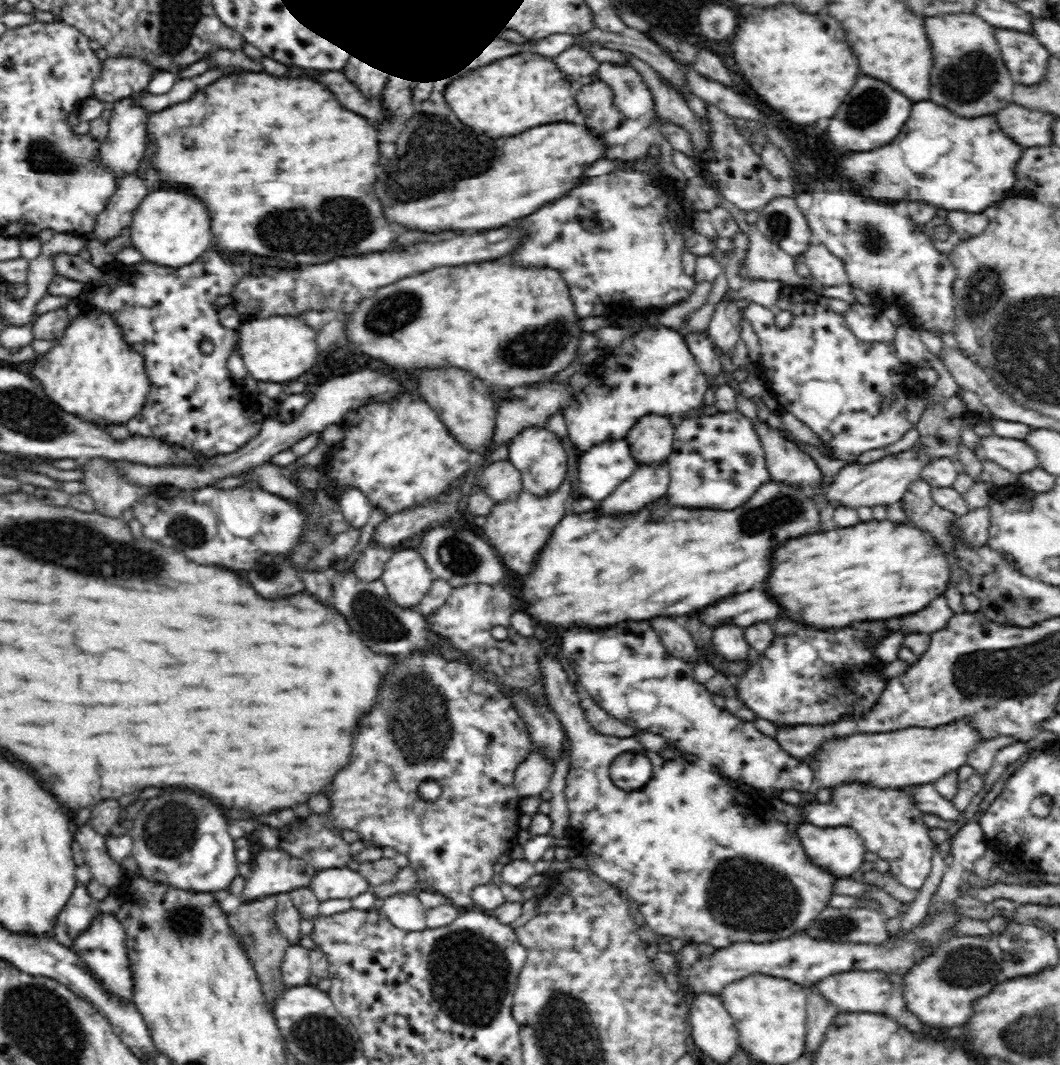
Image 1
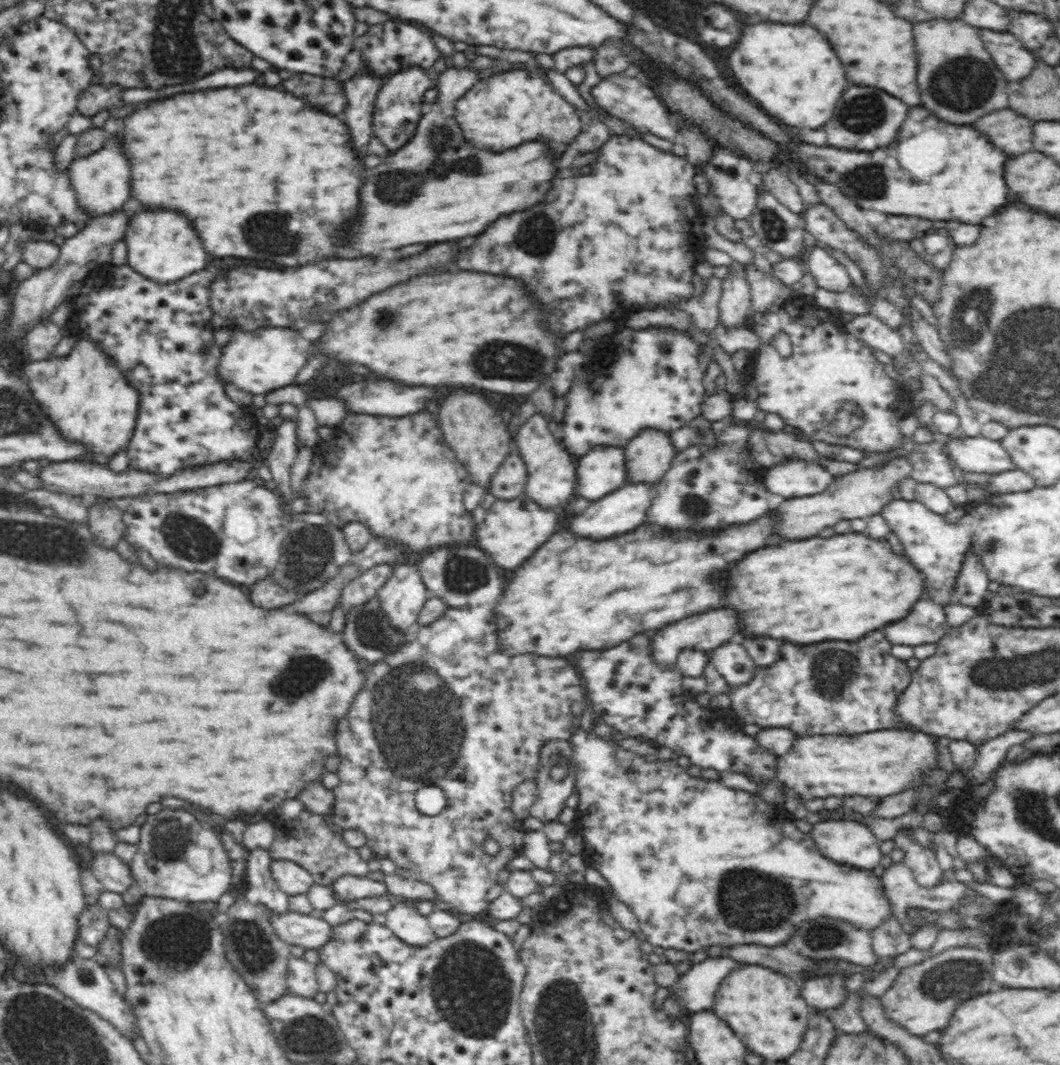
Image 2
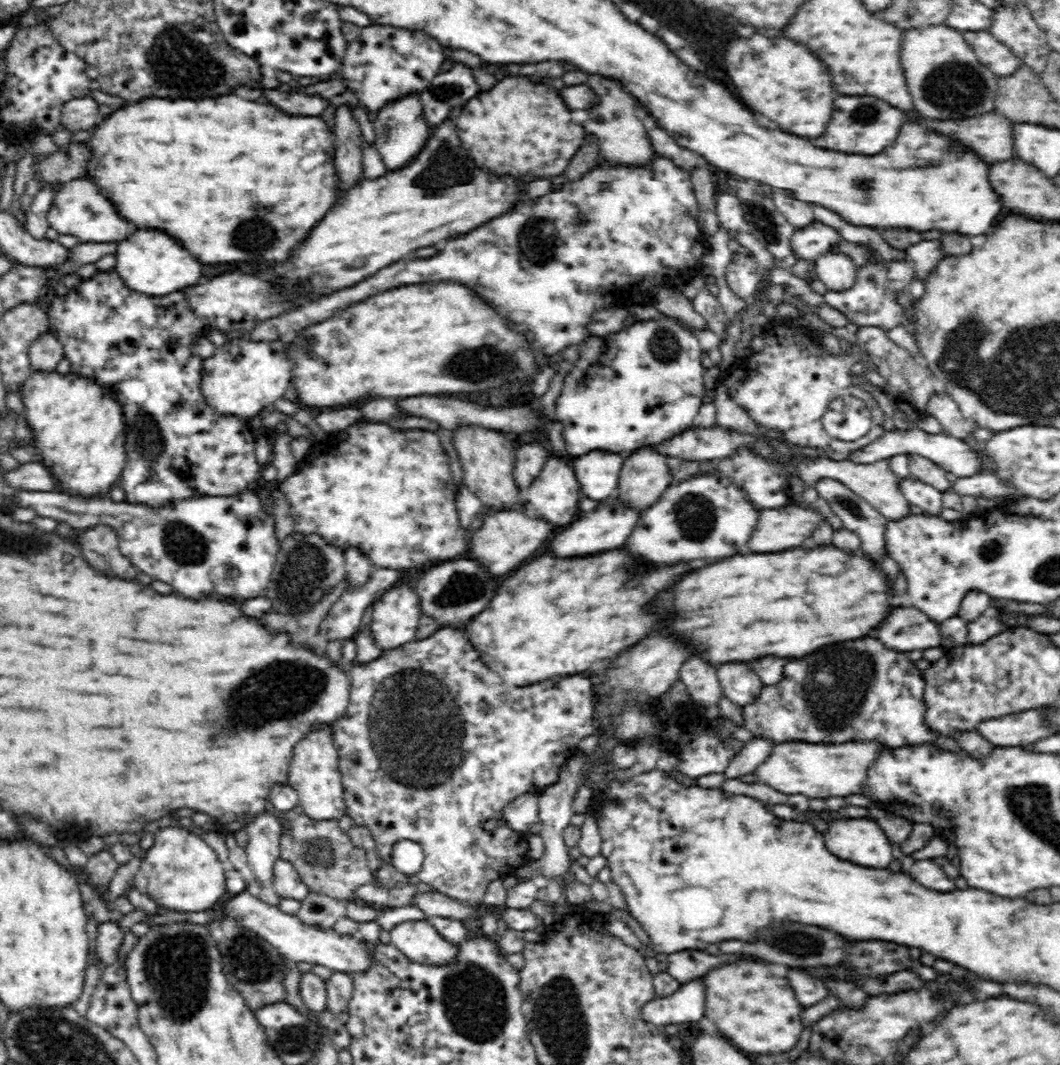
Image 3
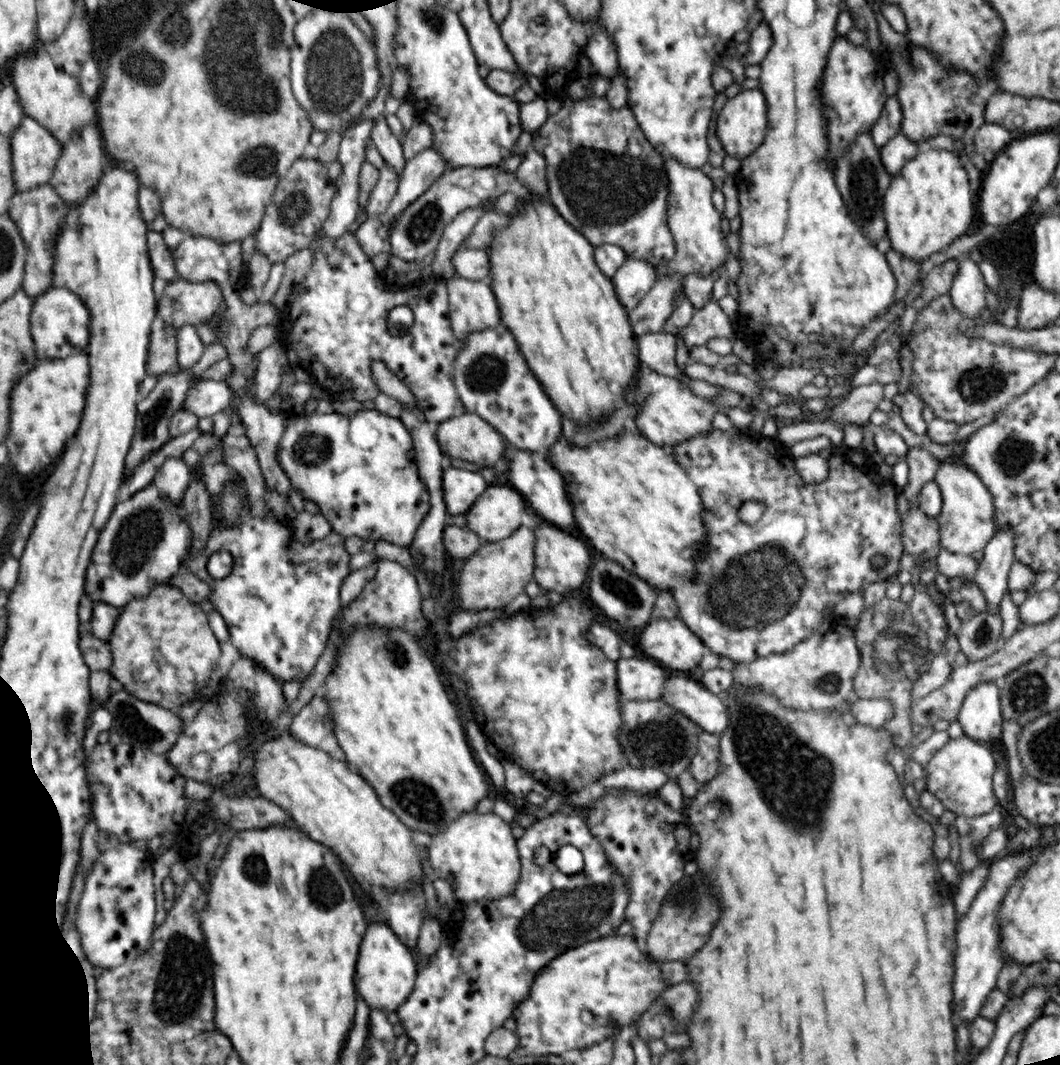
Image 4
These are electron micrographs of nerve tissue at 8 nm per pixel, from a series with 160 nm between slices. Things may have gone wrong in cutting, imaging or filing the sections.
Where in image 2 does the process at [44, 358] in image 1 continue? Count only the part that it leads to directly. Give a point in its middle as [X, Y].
[85, 396]

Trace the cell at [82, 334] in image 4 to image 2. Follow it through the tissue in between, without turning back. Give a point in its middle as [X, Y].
[867, 119]

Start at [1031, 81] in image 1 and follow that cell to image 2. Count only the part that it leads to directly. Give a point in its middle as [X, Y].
[1015, 62]

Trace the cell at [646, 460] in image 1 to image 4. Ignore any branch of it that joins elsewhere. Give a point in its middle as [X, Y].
[466, 435]

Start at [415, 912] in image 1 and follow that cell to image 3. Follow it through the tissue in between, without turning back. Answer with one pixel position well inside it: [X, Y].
[418, 941]

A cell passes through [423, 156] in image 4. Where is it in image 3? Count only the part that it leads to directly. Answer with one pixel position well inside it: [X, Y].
[874, 481]

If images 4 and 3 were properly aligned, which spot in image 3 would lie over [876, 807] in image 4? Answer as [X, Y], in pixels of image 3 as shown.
[173, 792]

